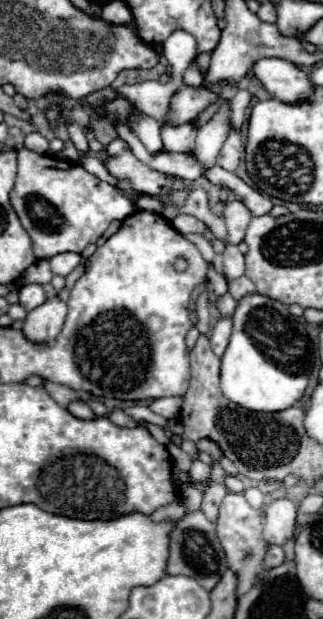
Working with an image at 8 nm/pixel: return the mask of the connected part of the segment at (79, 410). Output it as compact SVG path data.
M72 401L66 409L68 409L74 417L78 417L78 419L94 419L92 409L90 409L84 401Z

